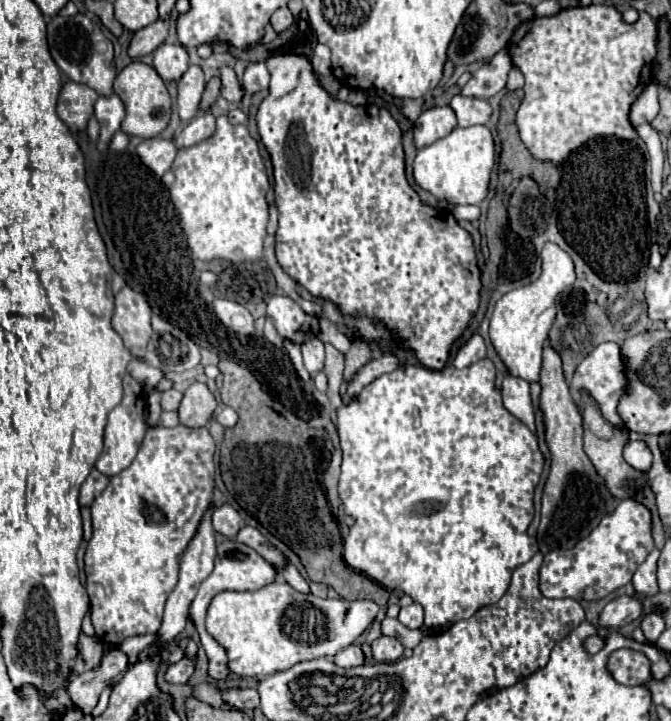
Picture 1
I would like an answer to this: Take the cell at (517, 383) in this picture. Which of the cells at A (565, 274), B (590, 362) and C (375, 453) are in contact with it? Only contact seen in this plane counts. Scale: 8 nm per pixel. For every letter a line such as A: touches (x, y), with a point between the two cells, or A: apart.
A: touches (517, 376)
B: apart
C: touches (514, 414)

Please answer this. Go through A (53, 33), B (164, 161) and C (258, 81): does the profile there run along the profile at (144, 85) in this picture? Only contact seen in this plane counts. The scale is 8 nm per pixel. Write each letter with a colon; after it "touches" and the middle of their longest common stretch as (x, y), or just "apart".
A: touches (113, 82)
B: touches (152, 137)
C: apart

